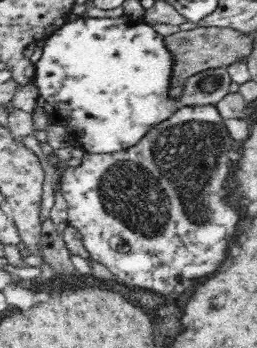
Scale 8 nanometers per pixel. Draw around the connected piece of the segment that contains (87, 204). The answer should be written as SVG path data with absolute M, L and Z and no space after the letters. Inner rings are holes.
M213 105L178 107L169 119L148 129L136 145L120 149L120 151L114 153L84 152L78 166L67 166L63 170L58 192L66 200L69 225L80 232L82 243L92 259L108 267L119 282L126 283L129 287L151 289L152 291L158 291L158 293L170 293L184 279L196 279L196 277L202 277L202 275L210 275L226 259L228 243L230 243L232 235L236 233L234 225L240 221L240 215L228 205L230 190L227 189L228 177L230 177L233 170L238 148L239 141L236 135L227 131L224 127L223 118L216 107Z

